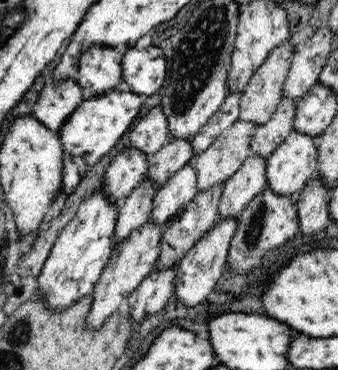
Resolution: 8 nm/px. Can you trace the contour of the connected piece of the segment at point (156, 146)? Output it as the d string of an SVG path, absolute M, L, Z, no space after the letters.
M161 107L149 108L149 113L143 117L128 134L129 147L140 150L146 156L157 154L171 140L167 117L161 111Z

